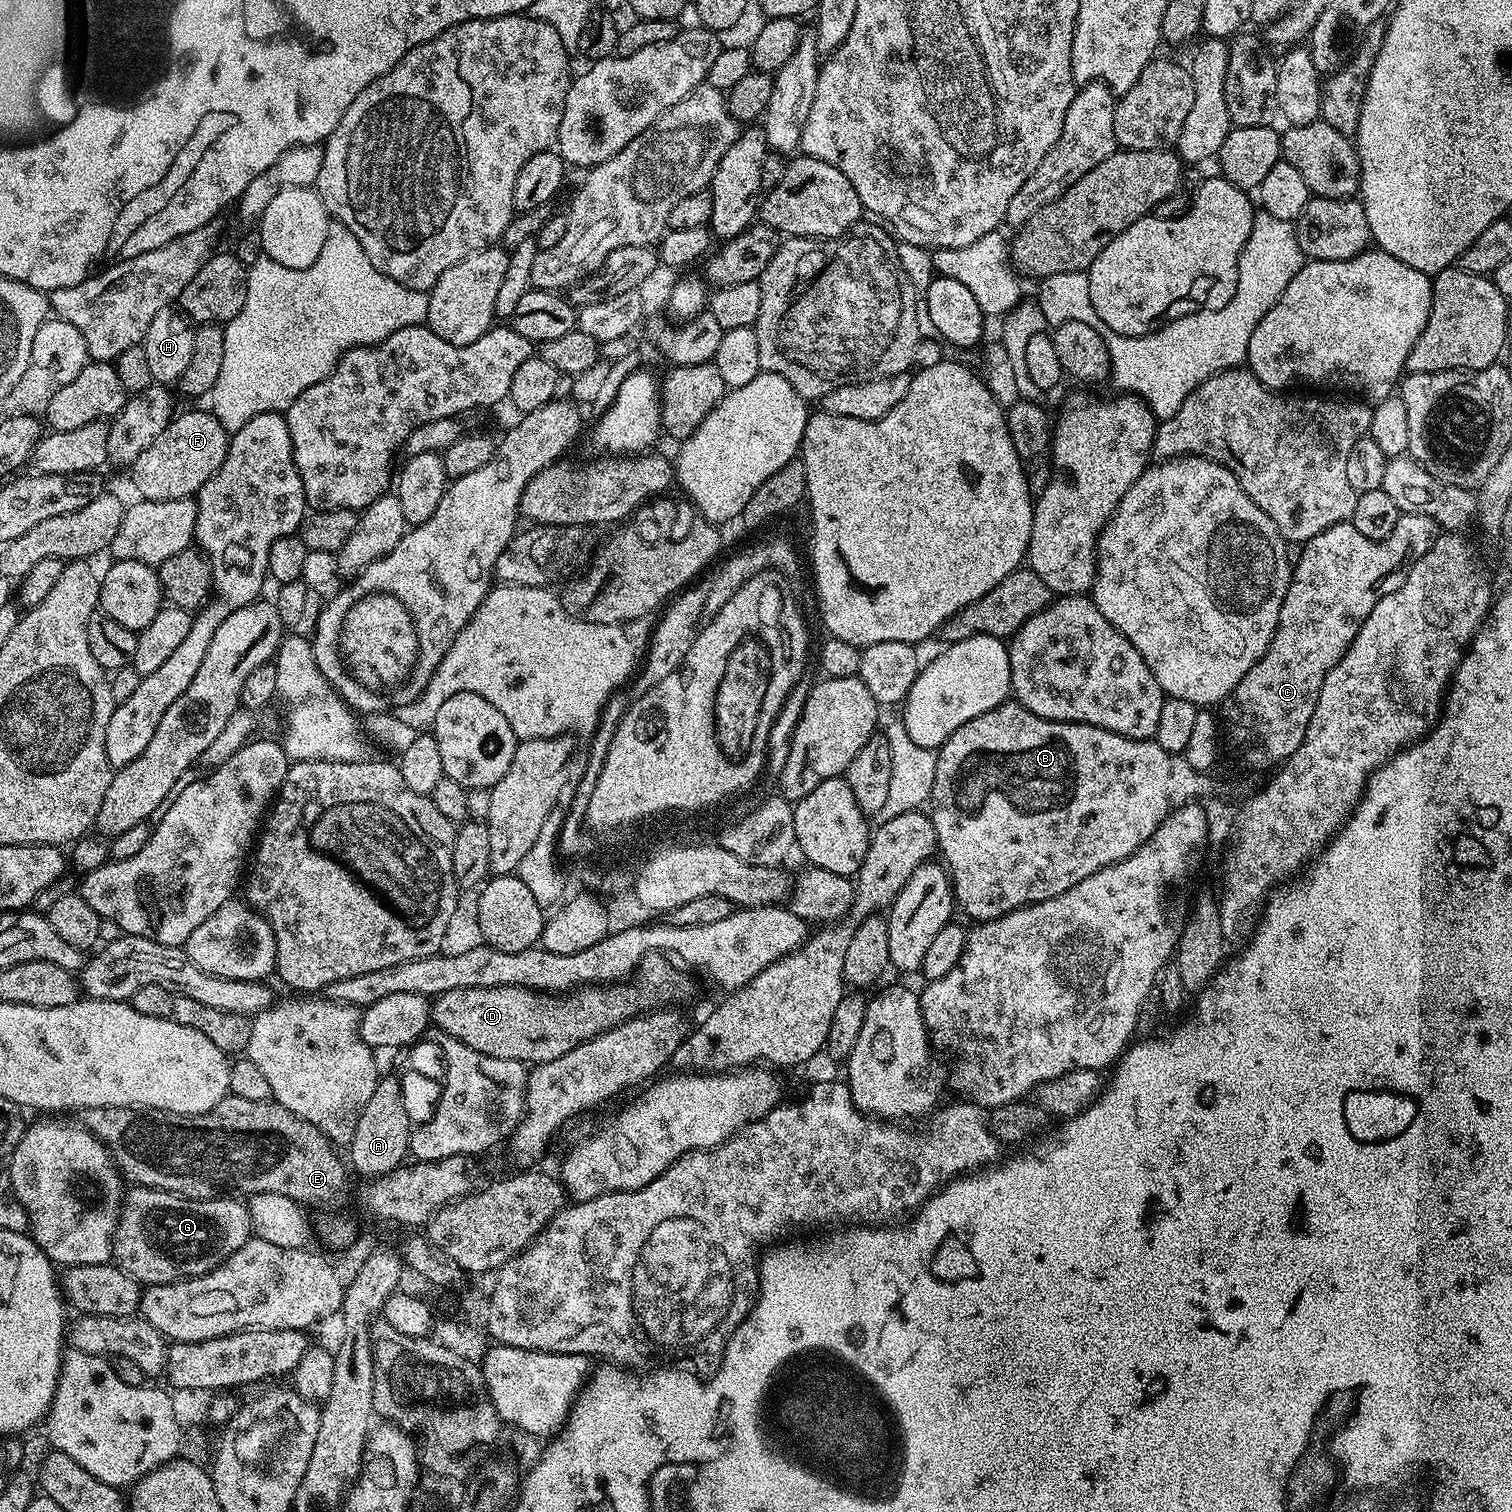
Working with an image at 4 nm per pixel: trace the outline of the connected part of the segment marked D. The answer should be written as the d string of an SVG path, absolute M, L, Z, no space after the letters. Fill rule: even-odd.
M652 952L640 959L640 966L634 973L632 985L628 982L619 984L594 984L571 989L567 994L545 994L534 988L515 988L514 986L498 986L497 988L467 988L466 990L446 990L446 994L435 997L431 1001L431 1023L441 1029L443 1035L458 1038L470 1050L478 1050L482 1054L490 1054L490 1058L510 1058L520 1060L526 1066L535 1066L554 1062L554 1058L562 1058L576 1044L583 1040L592 1040L598 1034L610 1030L636 1016L646 1012L663 1009L665 1006L676 1006L679 1000L688 1000L692 996L692 980L687 971L681 970L667 955Z

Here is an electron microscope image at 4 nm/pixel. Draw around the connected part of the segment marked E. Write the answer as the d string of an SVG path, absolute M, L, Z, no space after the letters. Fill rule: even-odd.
M229 1094L214 1106L214 1110L197 1116L153 1112L141 1107L86 1108L82 1116L83 1127L103 1142L117 1168L136 1186L175 1192L187 1200L214 1200L221 1194L239 1194L244 1198L254 1194L282 1194L301 1206L334 1204L348 1190L349 1169L346 1164L344 1169L332 1141L318 1126L272 1100L249 1102L246 1098Z

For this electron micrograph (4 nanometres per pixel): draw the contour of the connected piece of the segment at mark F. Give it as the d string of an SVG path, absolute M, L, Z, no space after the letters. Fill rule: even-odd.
M211 410L176 414L150 446L130 465L132 480L145 500L186 500L222 466L230 434Z

